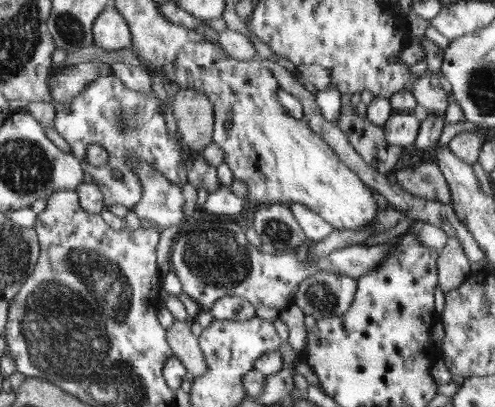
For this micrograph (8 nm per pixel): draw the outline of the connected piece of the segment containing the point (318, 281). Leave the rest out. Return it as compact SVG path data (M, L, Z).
M321 271L319 275L313 275L301 283L293 303L297 304L305 315L310 315L315 320L326 318L328 315L342 316L353 306L359 290L358 285L359 280L354 277Z

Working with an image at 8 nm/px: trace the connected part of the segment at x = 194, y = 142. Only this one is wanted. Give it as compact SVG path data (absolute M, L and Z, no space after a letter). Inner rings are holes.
M179 89L172 100L179 138L191 155L214 142L215 107L202 92Z

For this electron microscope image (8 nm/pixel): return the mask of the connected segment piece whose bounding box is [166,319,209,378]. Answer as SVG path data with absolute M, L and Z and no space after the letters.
M177 319L167 330L167 340L189 374L197 378L209 372L209 365L201 348L199 337L191 332L191 321Z

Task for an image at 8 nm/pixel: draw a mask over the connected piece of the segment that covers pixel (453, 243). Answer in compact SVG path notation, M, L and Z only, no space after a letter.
M448 238L438 258L439 288L443 293L457 288L471 273L470 258L455 238Z

